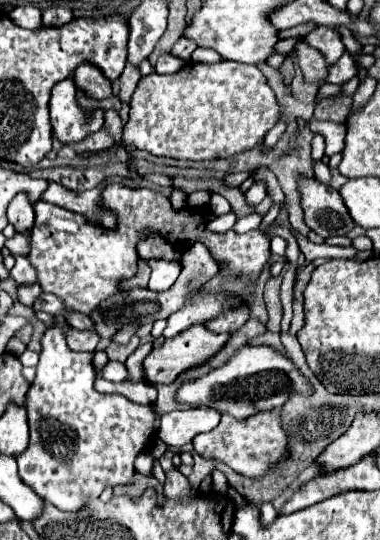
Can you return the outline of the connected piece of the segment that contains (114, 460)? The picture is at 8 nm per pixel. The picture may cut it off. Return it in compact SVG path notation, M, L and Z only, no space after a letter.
M54 315L54 325L46 327L42 335L40 363L36 379L28 389L26 407L30 423L30 443L24 453L16 457L18 475L24 485L34 493L54 503L62 511L76 511L86 497L98 497L106 485L132 483L134 459L152 441L152 407L132 403L122 395L104 395L94 389L94 353L72 351L66 343L66 331L70 323L64 315Z

